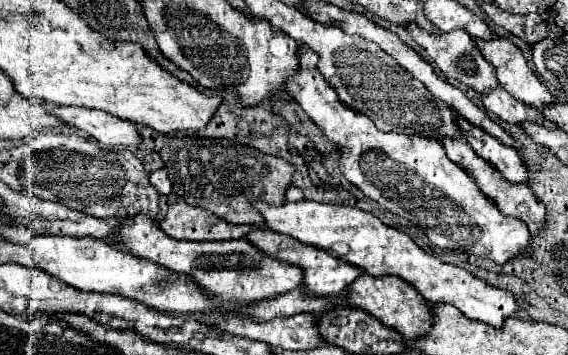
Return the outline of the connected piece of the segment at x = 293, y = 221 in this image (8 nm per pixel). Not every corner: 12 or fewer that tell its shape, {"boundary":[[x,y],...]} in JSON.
{"boundary":[[255,201],[263,225],[429,303],[503,325],[513,295],[443,263],[375,215]]}

